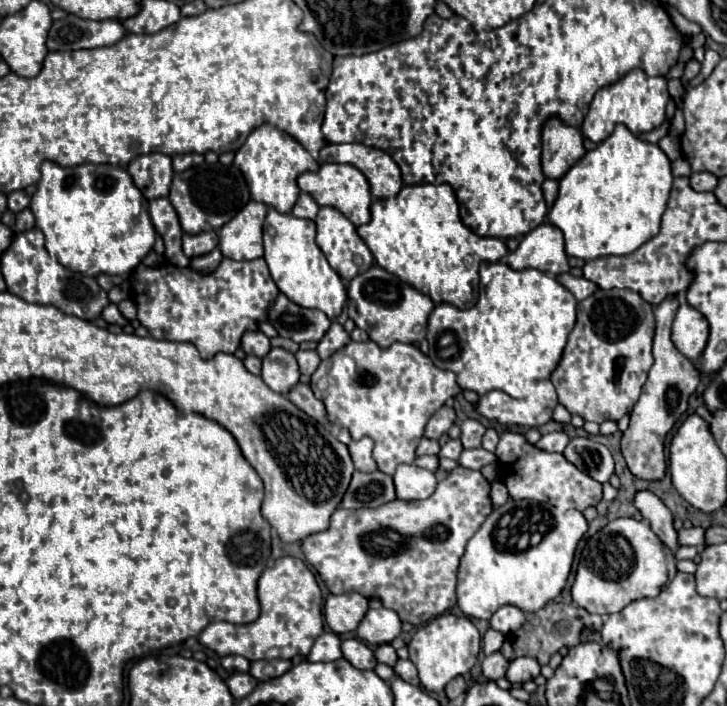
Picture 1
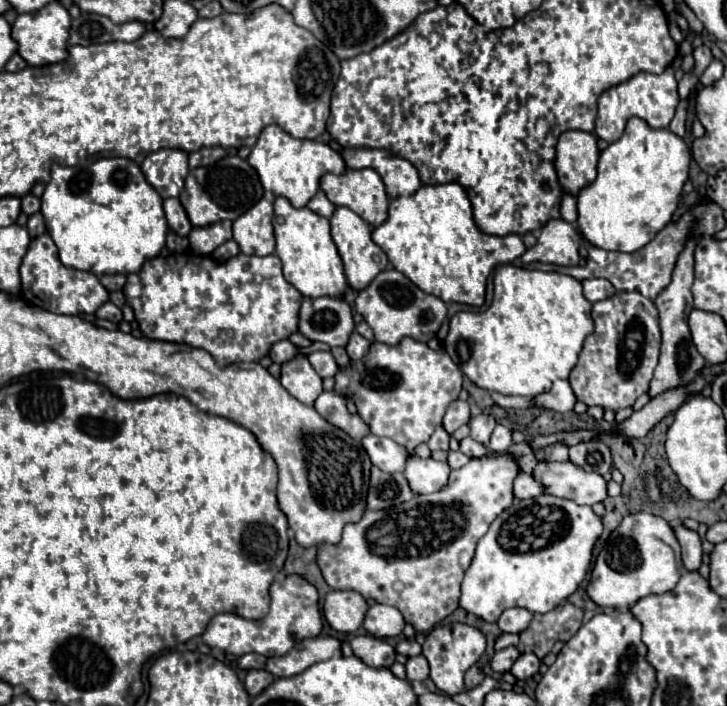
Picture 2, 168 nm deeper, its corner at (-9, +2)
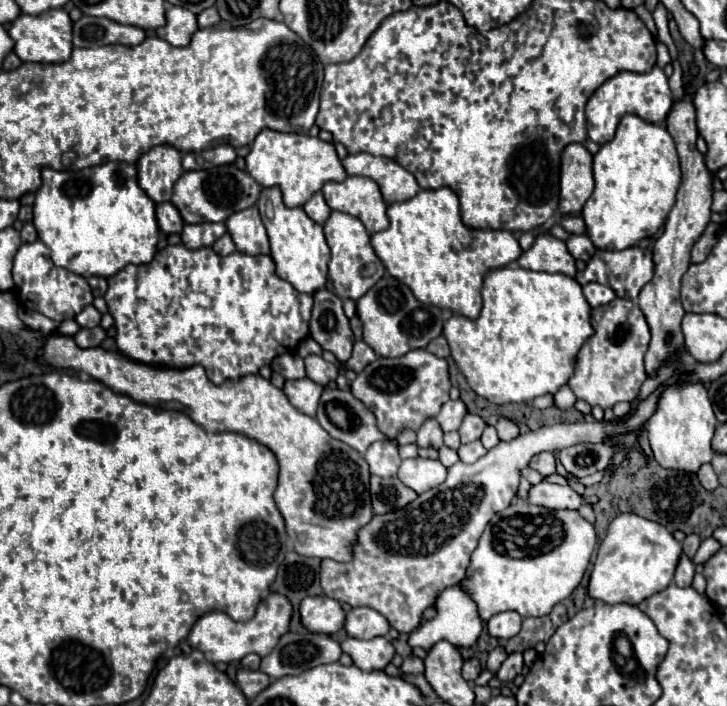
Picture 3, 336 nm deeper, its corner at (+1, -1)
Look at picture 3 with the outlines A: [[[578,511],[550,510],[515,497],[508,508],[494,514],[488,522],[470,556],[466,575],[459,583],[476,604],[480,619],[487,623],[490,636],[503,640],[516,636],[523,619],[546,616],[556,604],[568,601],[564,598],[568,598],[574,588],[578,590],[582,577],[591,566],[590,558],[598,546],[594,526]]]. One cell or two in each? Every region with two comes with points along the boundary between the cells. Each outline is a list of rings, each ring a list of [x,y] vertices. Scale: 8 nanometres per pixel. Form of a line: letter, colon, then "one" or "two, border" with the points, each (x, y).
A: two, border (523, 618), (516, 611), (505, 610), (495, 613), (487, 622)

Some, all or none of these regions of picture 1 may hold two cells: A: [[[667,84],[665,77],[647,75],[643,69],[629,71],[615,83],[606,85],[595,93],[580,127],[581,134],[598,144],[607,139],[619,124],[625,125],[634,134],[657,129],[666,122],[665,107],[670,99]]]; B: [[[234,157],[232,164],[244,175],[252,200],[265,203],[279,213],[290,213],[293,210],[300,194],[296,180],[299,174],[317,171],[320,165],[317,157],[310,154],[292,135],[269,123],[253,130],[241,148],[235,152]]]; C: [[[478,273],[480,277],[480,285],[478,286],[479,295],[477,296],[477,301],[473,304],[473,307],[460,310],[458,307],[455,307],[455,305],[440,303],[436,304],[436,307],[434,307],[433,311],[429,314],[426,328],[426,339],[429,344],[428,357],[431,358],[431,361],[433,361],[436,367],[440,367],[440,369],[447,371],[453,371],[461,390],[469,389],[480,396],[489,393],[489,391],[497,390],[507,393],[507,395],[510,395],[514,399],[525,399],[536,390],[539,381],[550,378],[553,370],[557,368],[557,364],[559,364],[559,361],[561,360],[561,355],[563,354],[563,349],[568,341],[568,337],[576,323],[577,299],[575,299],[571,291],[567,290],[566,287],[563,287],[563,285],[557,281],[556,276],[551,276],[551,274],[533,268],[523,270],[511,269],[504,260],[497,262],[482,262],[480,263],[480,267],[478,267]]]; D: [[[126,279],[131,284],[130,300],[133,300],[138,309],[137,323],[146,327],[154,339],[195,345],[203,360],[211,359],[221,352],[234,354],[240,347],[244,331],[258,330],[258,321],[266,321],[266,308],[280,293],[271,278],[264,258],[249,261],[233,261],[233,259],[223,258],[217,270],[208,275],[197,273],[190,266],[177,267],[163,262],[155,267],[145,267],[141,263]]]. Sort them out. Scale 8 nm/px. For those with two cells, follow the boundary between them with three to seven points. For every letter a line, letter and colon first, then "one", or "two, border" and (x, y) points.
A: one
B: one
C: one
D: one

